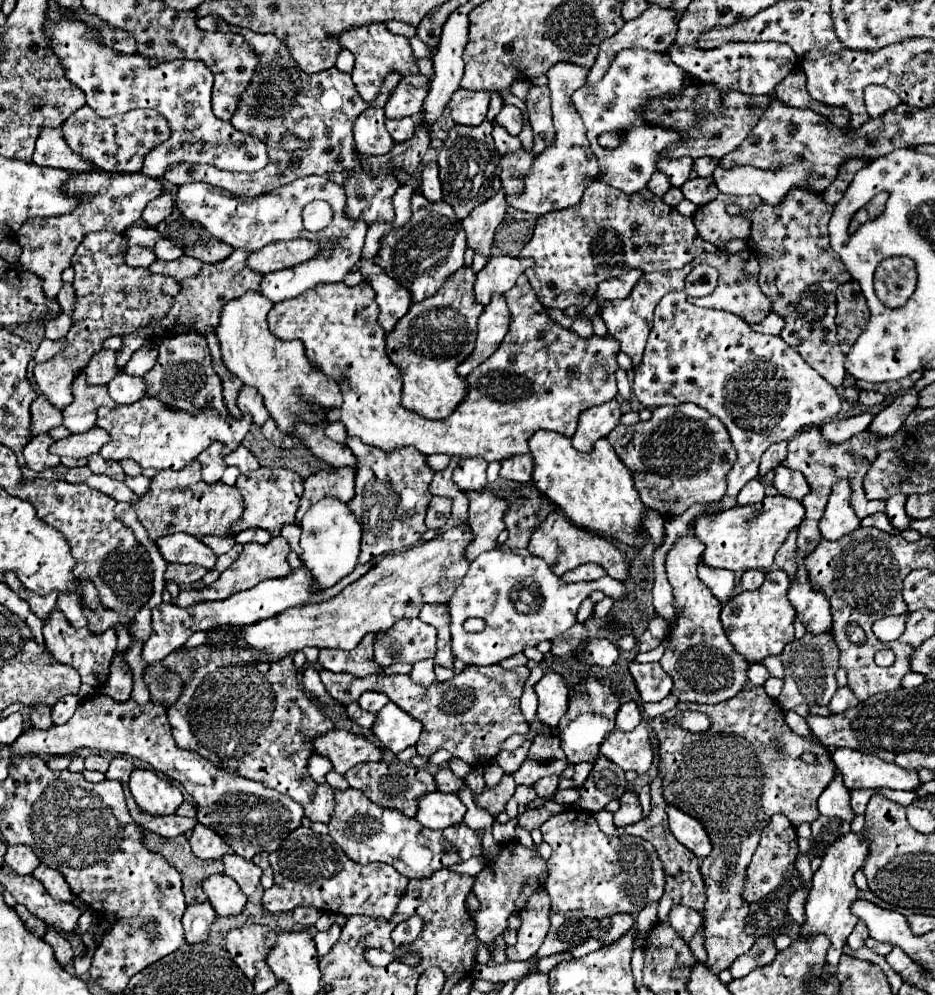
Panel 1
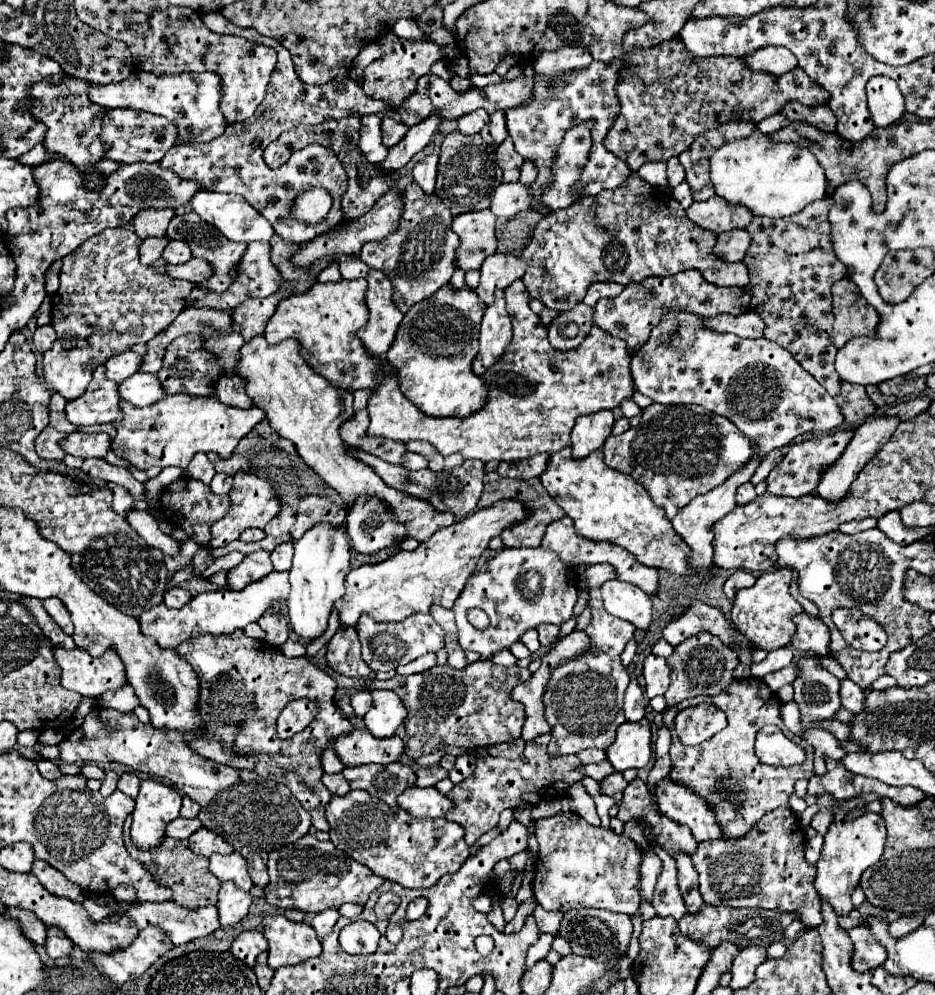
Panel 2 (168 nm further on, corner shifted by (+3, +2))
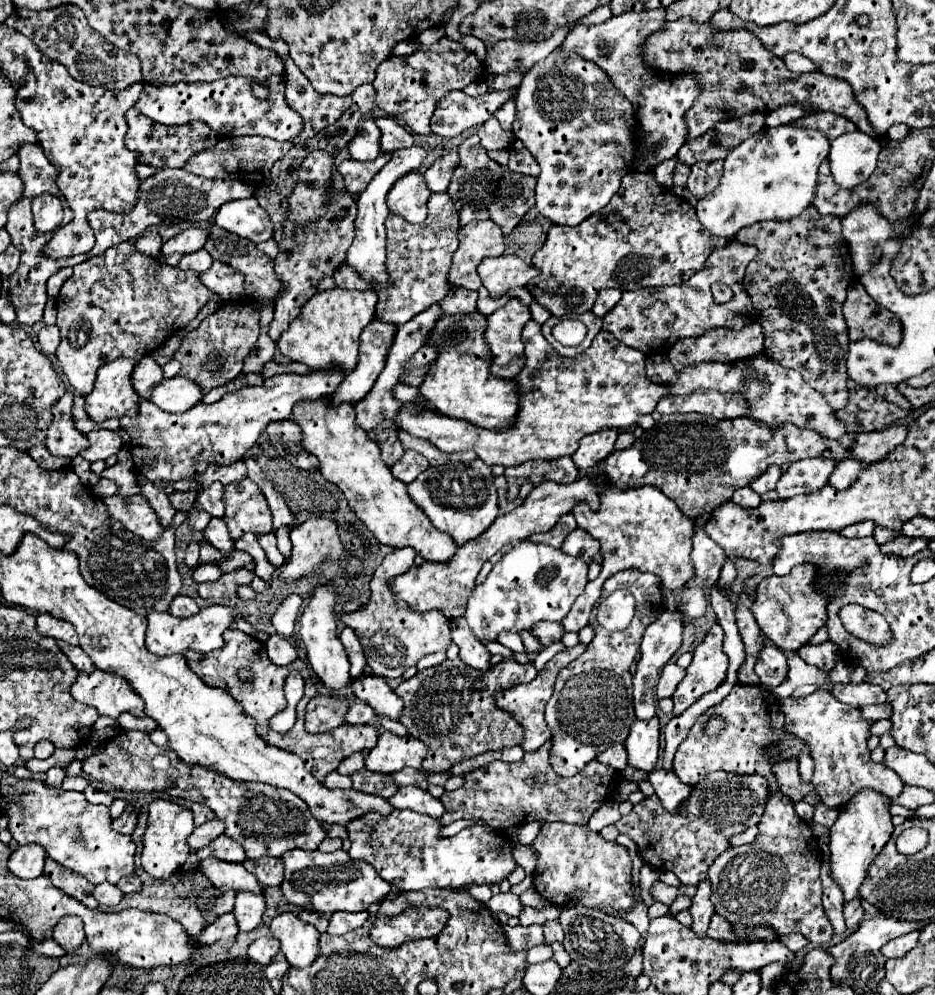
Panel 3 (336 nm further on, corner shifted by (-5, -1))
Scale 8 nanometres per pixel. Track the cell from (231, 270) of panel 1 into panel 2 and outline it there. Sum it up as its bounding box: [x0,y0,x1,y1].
[185,242,281,314]

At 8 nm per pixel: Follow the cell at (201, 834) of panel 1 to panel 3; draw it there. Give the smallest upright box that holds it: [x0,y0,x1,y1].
[195,835,245,863]

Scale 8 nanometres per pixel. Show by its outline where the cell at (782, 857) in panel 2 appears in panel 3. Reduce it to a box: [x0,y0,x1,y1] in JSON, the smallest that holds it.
[709,795,833,945]

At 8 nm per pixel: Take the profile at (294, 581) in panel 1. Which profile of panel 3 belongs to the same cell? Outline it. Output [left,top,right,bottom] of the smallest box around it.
[145,605,237,657]

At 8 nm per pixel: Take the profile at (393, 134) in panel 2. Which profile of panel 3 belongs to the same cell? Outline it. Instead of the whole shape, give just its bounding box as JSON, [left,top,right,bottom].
[375,117,413,151]

